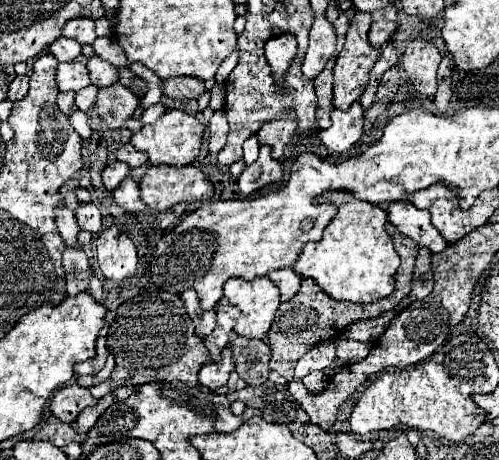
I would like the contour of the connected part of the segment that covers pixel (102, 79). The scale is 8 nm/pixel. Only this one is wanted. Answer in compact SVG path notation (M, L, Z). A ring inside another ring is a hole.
M97 55L87 59L87 69L89 69L89 75L91 75L91 83L95 87L107 87L107 85L111 85L119 79L117 69Z

